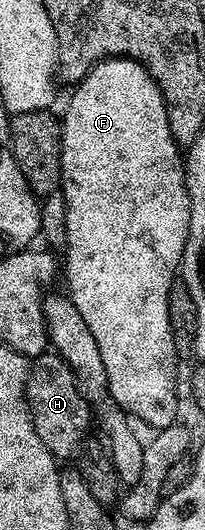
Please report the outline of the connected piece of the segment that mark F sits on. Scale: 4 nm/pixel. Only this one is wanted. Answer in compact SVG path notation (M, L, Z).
M105 58L89 70L81 82L73 87L70 103L66 106L66 115L61 115L62 123L62 185L64 204L67 206L67 234L64 245L66 252L66 286L68 297L76 304L76 312L84 316L84 324L96 336L100 356L104 359L104 372L108 372L110 395L121 404L127 415L139 418L157 432L175 425L178 418L178 376L180 377L180 359L170 350L169 290L176 281L176 271L181 267L182 255L187 253L186 241L189 234L188 188L186 187L186 167L184 154L178 141L172 136L168 124L166 101L162 99L162 89L139 62L132 58Z

